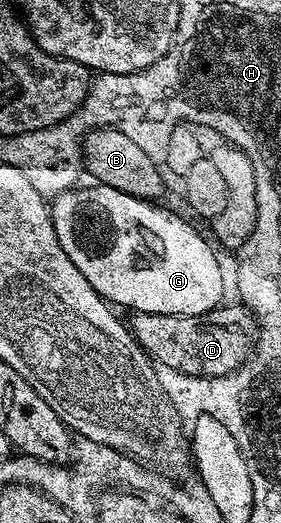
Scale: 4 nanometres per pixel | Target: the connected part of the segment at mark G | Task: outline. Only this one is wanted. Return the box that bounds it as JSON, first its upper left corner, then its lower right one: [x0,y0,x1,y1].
[51,184,224,318]

